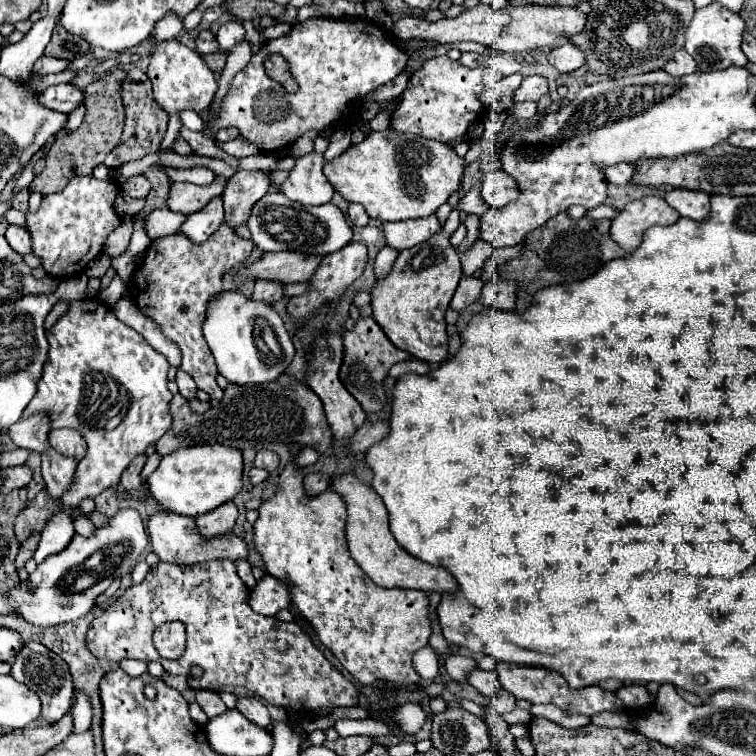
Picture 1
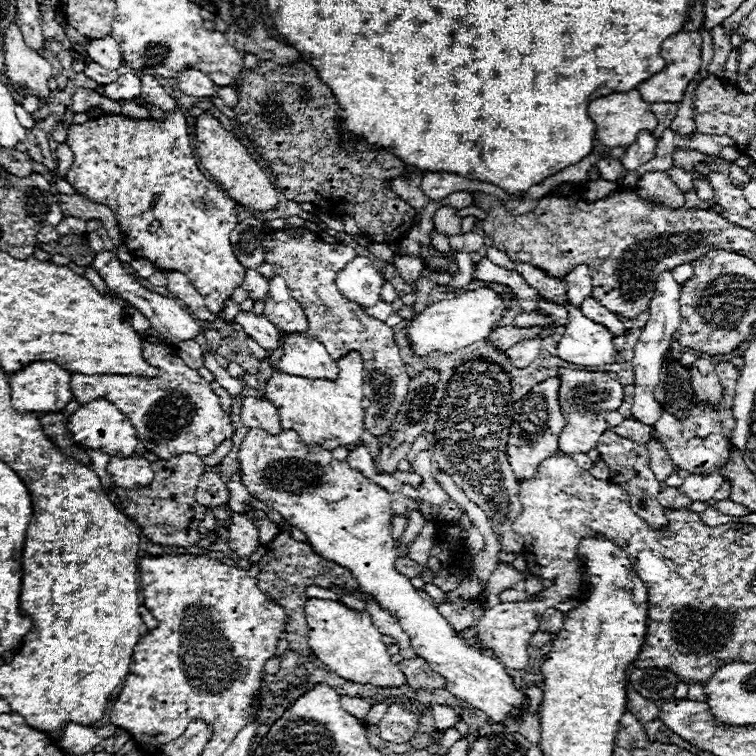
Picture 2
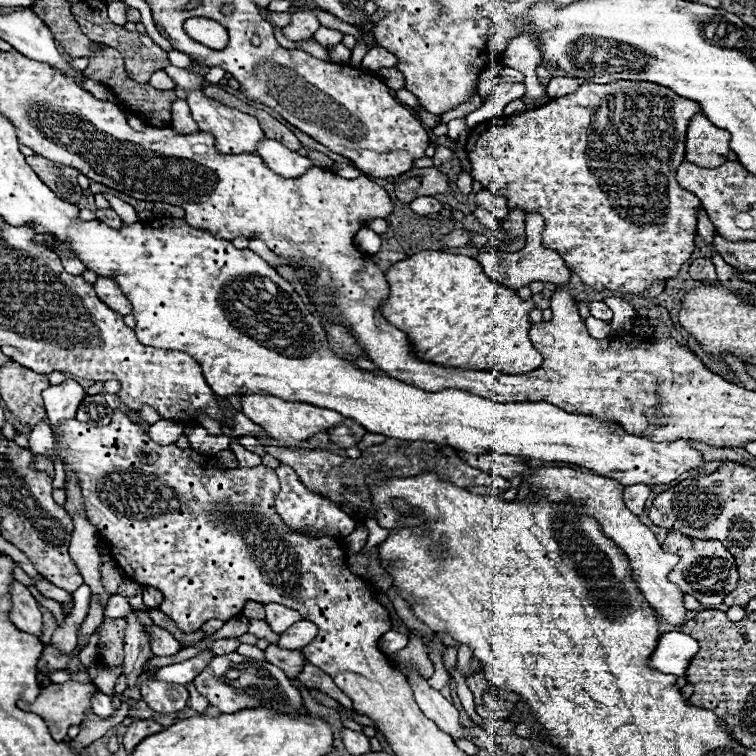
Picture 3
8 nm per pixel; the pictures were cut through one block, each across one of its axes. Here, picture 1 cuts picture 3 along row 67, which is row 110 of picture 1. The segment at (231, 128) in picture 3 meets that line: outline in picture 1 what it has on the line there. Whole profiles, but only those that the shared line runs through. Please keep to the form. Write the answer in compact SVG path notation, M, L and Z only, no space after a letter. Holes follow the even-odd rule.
M164 40L164 42L156 44L156 50L150 56L150 64L148 64L146 74L148 74L150 82L152 82L156 102L160 106L164 106L172 116L170 124L168 124L168 132L166 132L164 140L160 142L160 150L166 150L166 148L172 146L172 142L176 140L178 130L182 126L176 112L182 110L182 108L188 108L188 110L194 110L194 112L206 110L214 100L214 94L218 90L218 82L216 82L214 72L200 58L200 54L196 50L184 46L178 40Z

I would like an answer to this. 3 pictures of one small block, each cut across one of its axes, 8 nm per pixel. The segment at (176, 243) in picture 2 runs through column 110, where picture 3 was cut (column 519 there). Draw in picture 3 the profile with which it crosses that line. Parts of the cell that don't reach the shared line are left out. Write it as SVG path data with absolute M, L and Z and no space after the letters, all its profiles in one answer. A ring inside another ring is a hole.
M618 80L610 84L594 84L584 82L574 94L550 100L548 104L526 110L516 116L506 116L500 120L500 124L492 124L486 134L470 134L466 142L466 154L470 160L470 174L476 182L484 186L484 190L500 194L508 200L508 210L522 210L522 212L536 212L544 216L544 230L542 230L542 244L544 248L556 250L562 260L568 264L568 268L580 278L582 284L592 288L594 292L614 290L622 294L640 294L644 292L654 280L668 280L678 274L682 264L692 256L694 252L694 234L698 226L698 212L702 208L700 200L692 194L680 188L676 182L676 168L684 162L684 142L686 142L686 128L690 124L690 118L700 114L702 108L694 100L684 100L682 96L676 96L672 90L652 84L652 82L632 82L632 80Z

